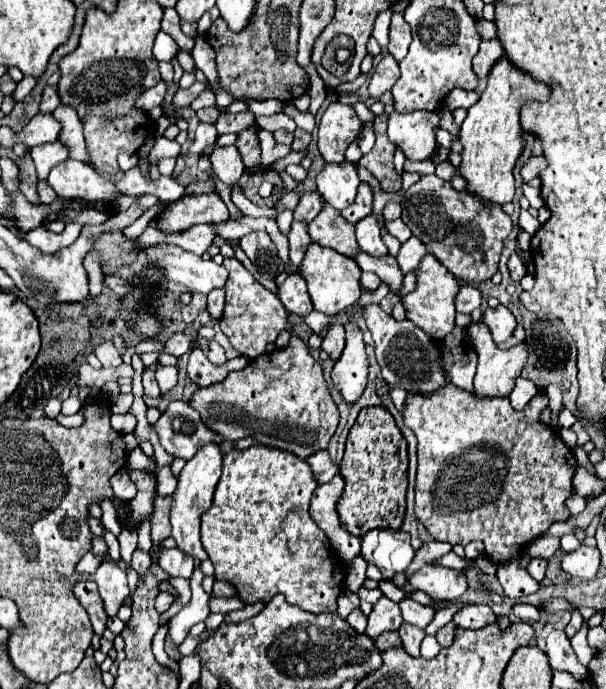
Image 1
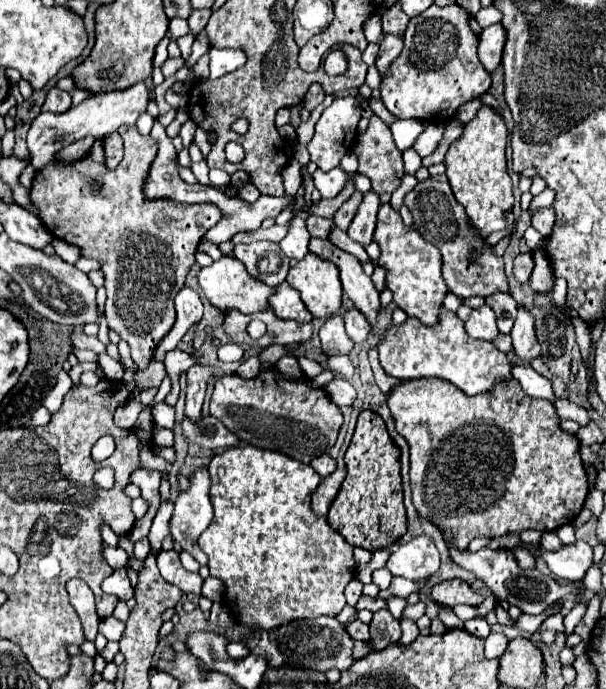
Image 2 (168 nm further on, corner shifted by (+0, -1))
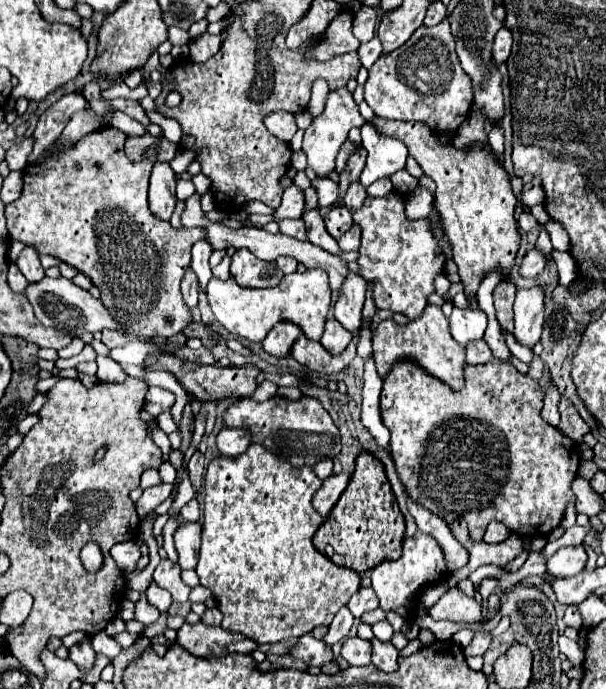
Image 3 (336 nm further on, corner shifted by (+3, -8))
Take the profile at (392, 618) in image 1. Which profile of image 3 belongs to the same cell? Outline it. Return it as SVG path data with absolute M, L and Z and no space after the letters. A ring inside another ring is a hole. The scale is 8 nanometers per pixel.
M372 639L372 663L384 673L394 673L398 669L398 651L392 643L382 643Z

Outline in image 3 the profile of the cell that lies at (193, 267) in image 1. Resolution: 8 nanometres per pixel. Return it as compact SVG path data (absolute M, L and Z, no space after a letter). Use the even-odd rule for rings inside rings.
M308 269L304 273L296 271L284 275L280 284L272 289L246 289L240 287L232 277L228 281L212 277L206 295L220 325L224 325L234 335L256 343L264 341L270 329L280 321L296 323L302 329L304 337L308 337L310 341L320 341L330 309L328 275L322 269Z

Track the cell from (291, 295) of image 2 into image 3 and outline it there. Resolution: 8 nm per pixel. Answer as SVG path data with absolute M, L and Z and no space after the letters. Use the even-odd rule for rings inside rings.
M282 321L266 335L266 339L262 341L262 347L266 353L274 357L288 357L298 337L300 337L300 327L296 327L294 323Z

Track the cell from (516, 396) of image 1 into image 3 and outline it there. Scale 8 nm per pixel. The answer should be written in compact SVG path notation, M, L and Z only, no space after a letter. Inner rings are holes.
M428 305L428 309L424 309L424 313L408 325L398 325L394 319L380 321L372 331L372 351L380 377L386 377L396 361L412 359L432 377L444 381L452 389L458 391L464 387L464 347L454 341L448 329L448 319L436 305Z

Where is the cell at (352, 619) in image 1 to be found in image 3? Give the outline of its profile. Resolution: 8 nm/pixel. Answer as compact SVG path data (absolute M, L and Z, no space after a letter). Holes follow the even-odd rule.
M348 637L342 643L340 657L352 667L362 667L370 665L370 653L370 641L364 641L360 637Z

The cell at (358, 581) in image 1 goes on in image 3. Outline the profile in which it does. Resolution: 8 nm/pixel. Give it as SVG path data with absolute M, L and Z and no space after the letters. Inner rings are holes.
M342 607L342 609L336 613L334 621L330 623L328 633L324 635L324 643L326 643L328 647L334 647L338 641L344 641L344 639L348 637L348 631L350 631L352 623L354 623L352 613L348 611L348 607Z

